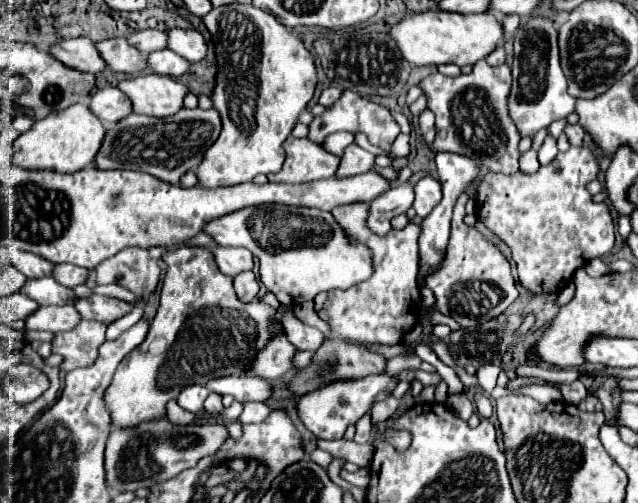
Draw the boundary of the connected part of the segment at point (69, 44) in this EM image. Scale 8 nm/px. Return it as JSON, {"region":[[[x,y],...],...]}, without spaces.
{"region":[[[77,37],[77,39],[63,39],[47,47],[49,55],[55,59],[61,59],[61,63],[85,71],[85,73],[99,73],[105,69],[103,59],[99,57],[95,45],[87,37]]]}

